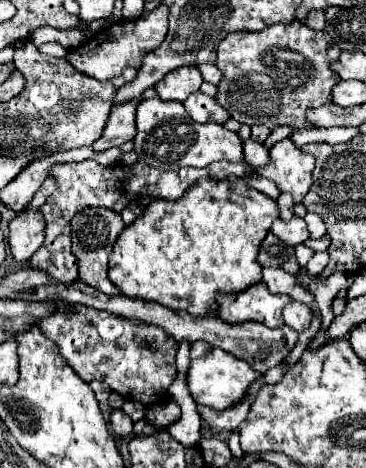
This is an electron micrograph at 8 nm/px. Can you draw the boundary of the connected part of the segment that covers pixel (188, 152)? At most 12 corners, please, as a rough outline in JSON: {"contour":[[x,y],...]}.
{"contour":[[182,103],[138,105],[134,153],[154,169],[246,163],[242,139]]}

